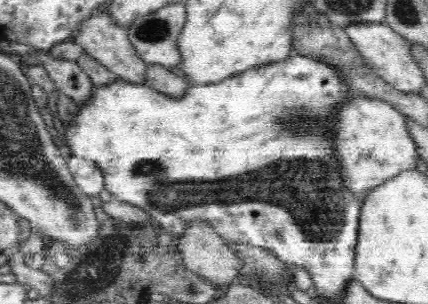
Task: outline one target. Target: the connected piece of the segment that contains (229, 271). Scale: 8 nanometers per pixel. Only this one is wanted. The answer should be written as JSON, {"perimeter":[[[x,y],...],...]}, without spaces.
{"perimeter":[[[191,219],[187,223],[185,233],[175,239],[175,243],[183,257],[186,268],[201,277],[209,280],[216,287],[240,283],[240,259],[232,245],[228,245],[219,235],[216,225],[211,225],[205,219]]]}

